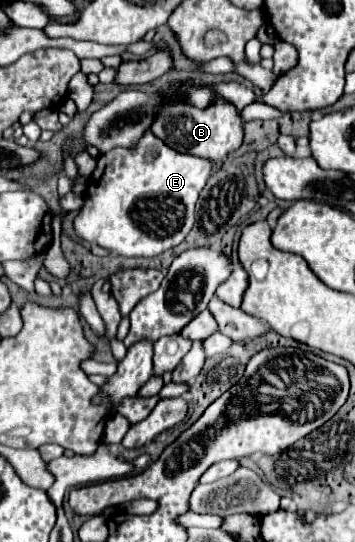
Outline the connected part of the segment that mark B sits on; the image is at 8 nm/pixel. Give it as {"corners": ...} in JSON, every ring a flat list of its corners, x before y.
{"corners":[[186,100,162,104,158,108,158,116,154,116,154,124,150,130,170,148,178,152,190,152,194,156,210,158,216,162,216,168,222,164,224,156,236,150,242,144,242,120,238,112,234,112,232,104,218,100,218,104,210,104,210,108,190,108]]}

